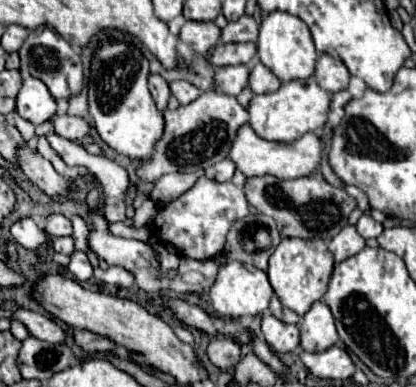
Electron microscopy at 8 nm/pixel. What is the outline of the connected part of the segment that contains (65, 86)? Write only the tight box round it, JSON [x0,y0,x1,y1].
[19,28,83,100]

